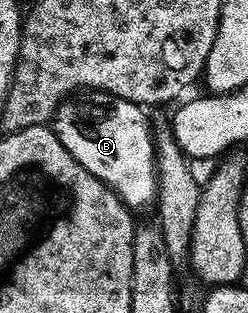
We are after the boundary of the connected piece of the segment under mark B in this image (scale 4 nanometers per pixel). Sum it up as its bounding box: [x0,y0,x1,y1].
[53,92,159,211]

